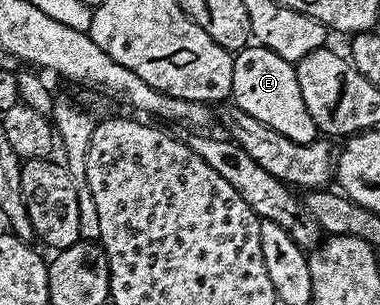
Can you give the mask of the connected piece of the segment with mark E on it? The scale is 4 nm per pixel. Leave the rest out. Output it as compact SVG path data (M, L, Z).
M249 44L233 57L234 80L232 81L231 101L242 112L254 116L254 120L262 120L274 132L282 132L290 140L298 144L315 142L318 131L310 112L306 112L306 100L302 100L302 88L298 88L296 67L278 52L259 44Z

